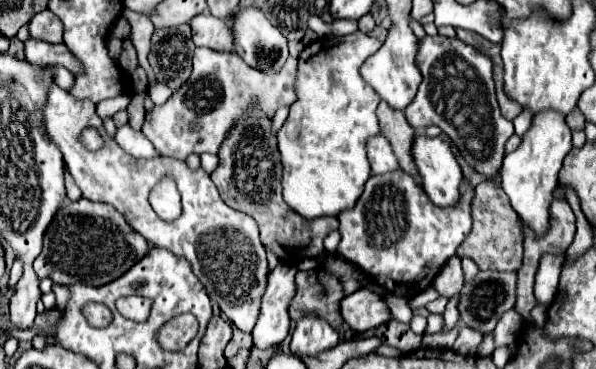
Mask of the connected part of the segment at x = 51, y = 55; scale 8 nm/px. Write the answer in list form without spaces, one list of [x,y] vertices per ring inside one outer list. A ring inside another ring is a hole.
[[[29,38],[27,42],[25,42],[25,56],[27,56],[27,60],[29,62],[37,62],[39,66],[45,66],[45,64],[49,64],[49,66],[53,66],[53,64],[57,64],[57,66],[63,66],[63,68],[67,68],[71,74],[83,74],[81,70],[83,70],[83,66],[81,66],[81,62],[73,56],[73,54],[69,54],[69,50],[63,46],[63,44],[49,44],[49,42],[37,42],[37,40],[33,40],[33,38]]]

